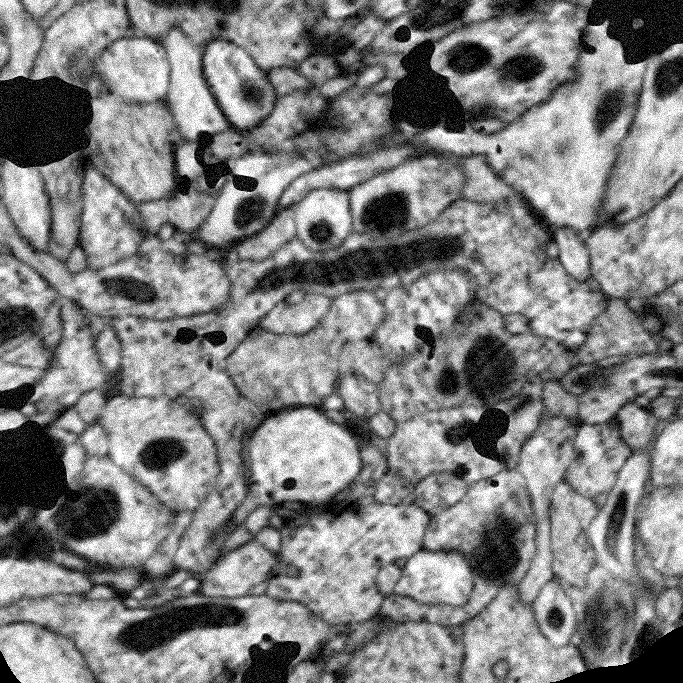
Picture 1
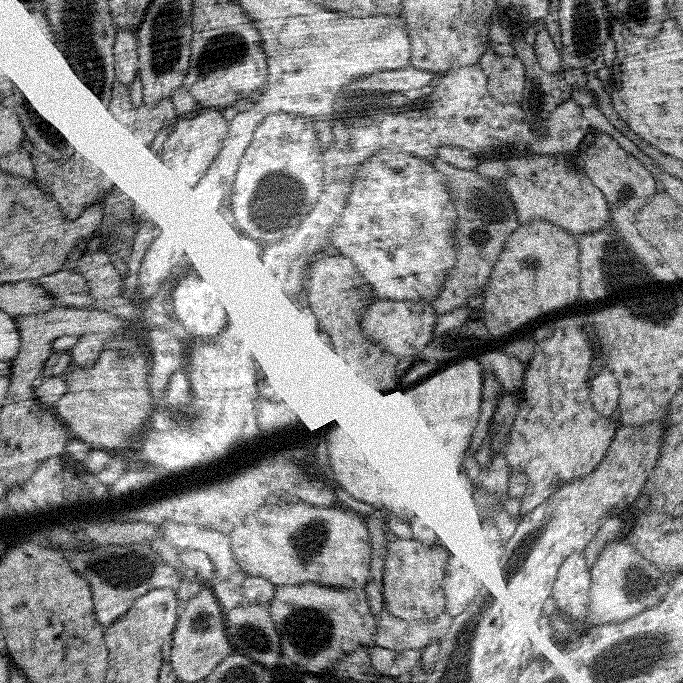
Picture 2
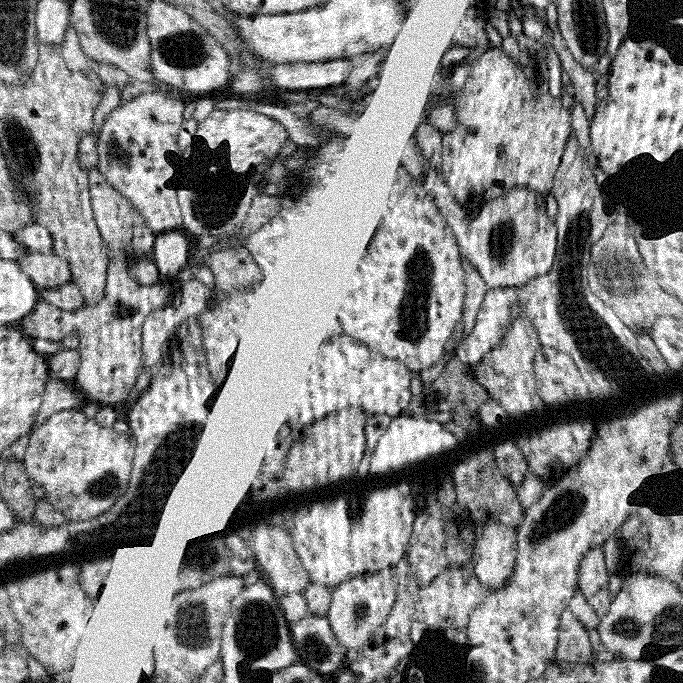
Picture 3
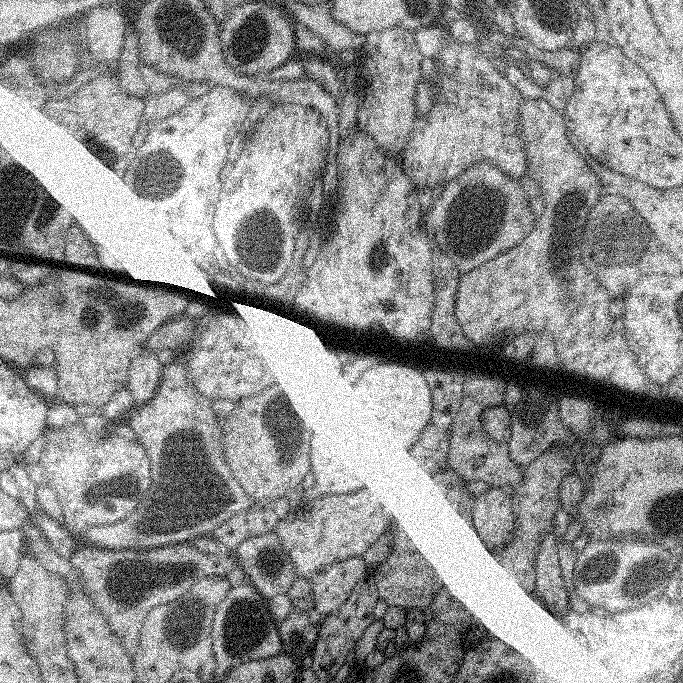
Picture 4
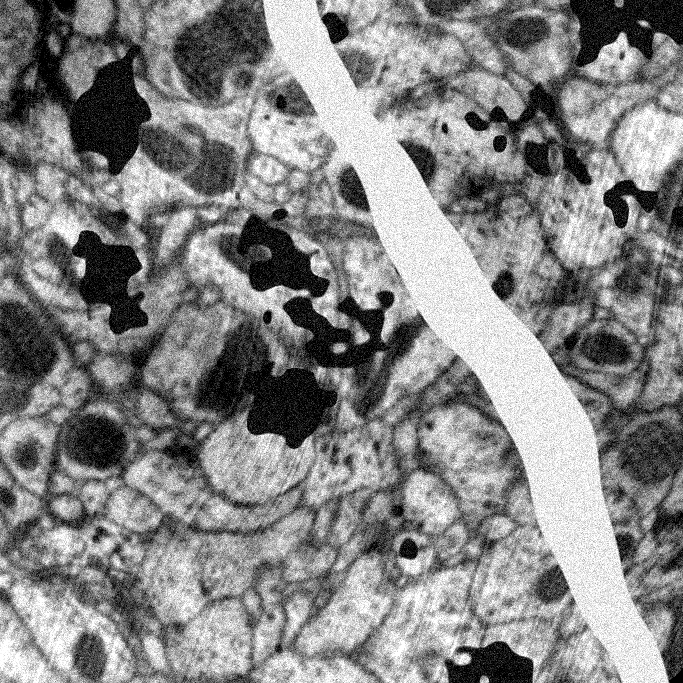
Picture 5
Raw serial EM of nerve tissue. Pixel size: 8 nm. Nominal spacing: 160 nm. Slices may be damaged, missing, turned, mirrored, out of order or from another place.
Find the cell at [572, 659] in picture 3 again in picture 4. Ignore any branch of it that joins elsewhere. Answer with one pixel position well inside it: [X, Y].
[549, 583]

